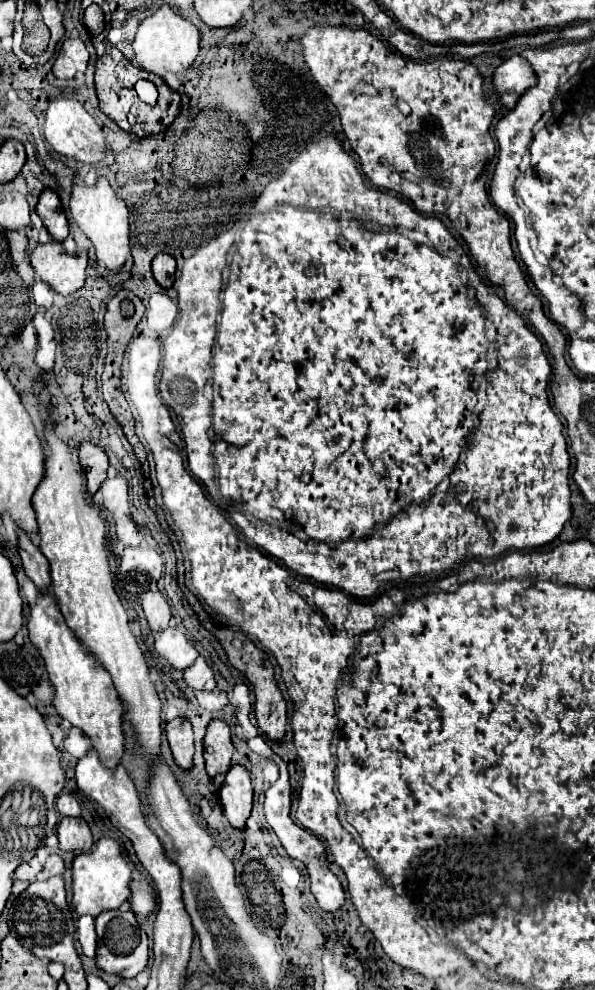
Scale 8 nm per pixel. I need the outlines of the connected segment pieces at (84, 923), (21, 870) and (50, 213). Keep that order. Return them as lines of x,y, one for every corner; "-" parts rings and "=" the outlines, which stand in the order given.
82,915
78,919
78,941
86,957
96,957
96,933
94,933
94,917
=
34,857
34,859
26,861
26,863
22,863
22,865
14,871
14,877
16,877
16,879
24,879
24,881
34,881
40,871
42,871
42,865
40,865
40,861
=
52,189
42,191
42,195
38,199
38,205
36,205
36,213
44,221
52,239
62,241
68,235
68,219
62,211
58,195

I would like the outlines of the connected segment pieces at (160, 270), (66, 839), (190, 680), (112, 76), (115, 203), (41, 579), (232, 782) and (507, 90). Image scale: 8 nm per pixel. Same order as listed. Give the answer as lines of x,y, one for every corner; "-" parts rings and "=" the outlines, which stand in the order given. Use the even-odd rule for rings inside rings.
160,253
152,259
152,273
154,273
154,279
164,287
172,287
174,283
174,271
176,271
176,259
172,255
166,255
166,253
=
62,817
56,835
62,851
88,851
94,843
92,831
82,817
=
200,655
194,665
190,665
184,671
184,681
192,687
192,689
214,689
214,673
210,669
210,665
206,663
206,659
=
108,51
108,53
98,53
96,61
96,91
100,99
100,111
106,113
112,121
116,121
124,131
134,133
138,137
146,137
152,133
162,133
178,115
180,111
180,95
178,91
172,91
160,77
154,77
154,73
144,73
142,69
134,67
122,53
-
134,69
134,71
126,71
-
138,79
148,79
158,87
158,101
156,105
148,105
138,99
134,91
134,83
=
98,177
94,185
82,185
74,181
72,185
72,199
70,199
72,217
76,219
78,227
86,233
96,249
98,271
110,285
124,283
130,277
132,269
132,255
130,255
130,229
128,229
128,209
124,199
120,199
106,177
=
16,529
16,533
18,533
18,555
22,559
22,567
24,567
26,575
34,581
36,589
44,591
50,585
50,565
48,565
48,559
32,543
28,533
24,533
22,529
=
232,765
220,787
220,805
232,827
244,829
252,811
252,783
244,765
=
522,55
508,57
496,71
494,71
494,87
500,95
500,101
512,109
520,95
528,91
528,87
536,85
536,73
532,71
530,63
522,59

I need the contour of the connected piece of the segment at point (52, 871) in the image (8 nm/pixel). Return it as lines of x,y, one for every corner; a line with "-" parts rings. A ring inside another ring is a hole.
50,855
44,863
44,877
52,877
52,875
62,875
64,873
64,861
60,855

